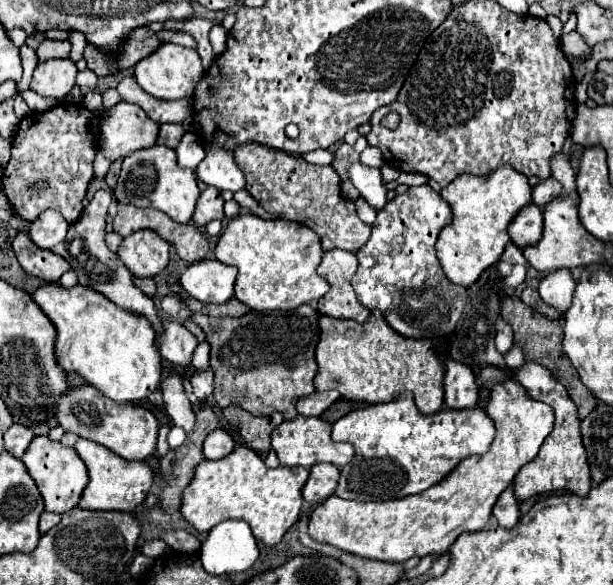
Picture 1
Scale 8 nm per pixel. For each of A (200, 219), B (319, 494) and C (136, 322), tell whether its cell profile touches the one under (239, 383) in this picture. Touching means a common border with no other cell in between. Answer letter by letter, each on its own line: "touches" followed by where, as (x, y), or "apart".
A: apart
B: apart
C: apart

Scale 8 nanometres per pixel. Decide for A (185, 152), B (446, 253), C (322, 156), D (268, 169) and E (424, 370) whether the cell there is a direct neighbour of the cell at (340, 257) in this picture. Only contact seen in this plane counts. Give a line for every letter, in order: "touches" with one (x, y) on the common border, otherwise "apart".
A: apart
B: apart
C: apart
D: touches (341, 248)
E: touches (345, 318)

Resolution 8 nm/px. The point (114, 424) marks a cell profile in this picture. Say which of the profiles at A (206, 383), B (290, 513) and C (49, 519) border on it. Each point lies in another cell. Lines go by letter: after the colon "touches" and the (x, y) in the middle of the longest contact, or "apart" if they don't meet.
A: apart
B: apart
C: apart

